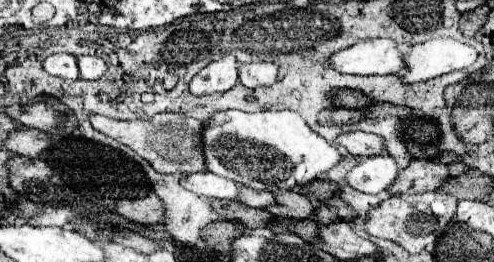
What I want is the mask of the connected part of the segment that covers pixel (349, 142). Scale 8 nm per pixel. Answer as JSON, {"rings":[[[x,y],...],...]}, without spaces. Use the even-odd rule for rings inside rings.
{"rings":[[[351,131],[351,133],[339,135],[335,143],[343,145],[349,153],[357,157],[373,157],[385,151],[385,139],[373,133],[365,133],[365,131]]]}

